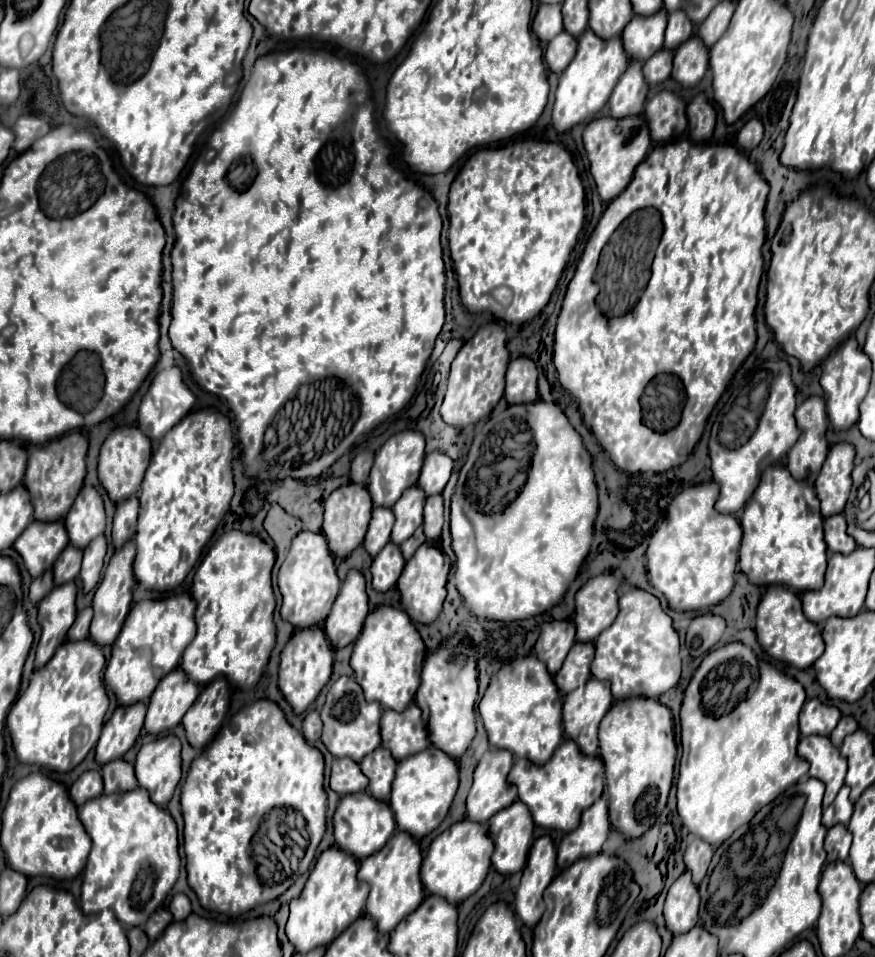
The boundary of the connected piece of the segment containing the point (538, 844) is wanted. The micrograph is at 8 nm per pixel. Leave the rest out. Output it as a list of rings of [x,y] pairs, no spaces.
[[[548,835],[534,841],[520,887],[516,891],[514,909],[526,927],[536,927],[544,913],[542,895],[556,873],[556,847]]]

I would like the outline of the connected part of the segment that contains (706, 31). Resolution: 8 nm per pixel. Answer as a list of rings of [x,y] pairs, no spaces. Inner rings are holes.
[[[724,1],[698,27],[698,37],[704,41],[706,47],[712,47],[716,43],[716,39],[720,39],[720,35],[724,35],[724,31],[730,25],[730,19],[734,15],[734,9],[736,9],[734,1]]]

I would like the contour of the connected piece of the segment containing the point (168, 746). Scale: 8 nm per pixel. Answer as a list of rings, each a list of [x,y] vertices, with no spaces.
[[[168,735],[142,745],[134,767],[138,783],[146,789],[152,803],[160,807],[168,805],[182,779],[178,737]]]

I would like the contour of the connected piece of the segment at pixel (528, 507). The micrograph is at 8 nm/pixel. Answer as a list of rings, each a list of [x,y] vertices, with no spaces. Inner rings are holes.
[[[536,401],[520,405],[518,415],[528,423],[536,441],[528,481],[520,495],[500,515],[490,517],[480,515],[468,503],[464,491],[458,493],[480,455],[482,439],[475,434],[453,494],[458,501],[454,499],[450,506],[456,587],[470,613],[480,619],[530,619],[558,605],[588,557],[594,537],[598,495],[592,457],[582,437],[572,429],[568,417],[556,403]]]

